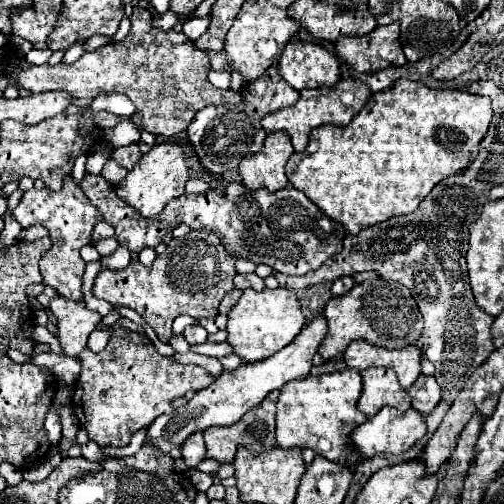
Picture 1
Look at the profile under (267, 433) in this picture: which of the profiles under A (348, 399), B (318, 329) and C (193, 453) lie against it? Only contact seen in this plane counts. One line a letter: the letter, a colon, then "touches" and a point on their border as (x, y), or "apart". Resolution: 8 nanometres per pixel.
A: touches (275, 418)
B: touches (224, 425)
C: touches (204, 444)

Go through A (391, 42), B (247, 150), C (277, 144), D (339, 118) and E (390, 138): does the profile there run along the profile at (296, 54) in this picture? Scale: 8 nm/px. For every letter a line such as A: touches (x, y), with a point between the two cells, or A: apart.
A: touches (338, 58)
B: touches (286, 80)
C: apart
D: touches (319, 87)
E: apart

